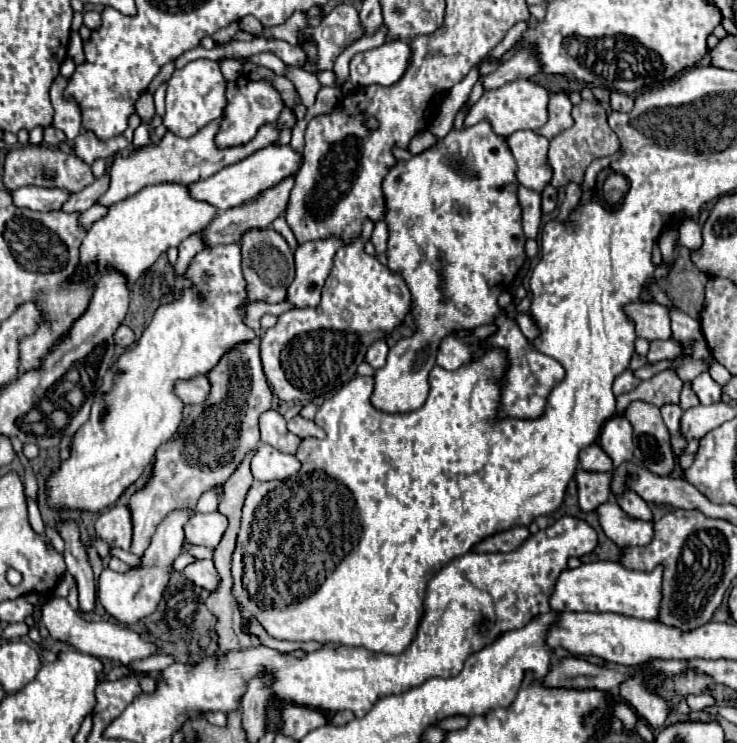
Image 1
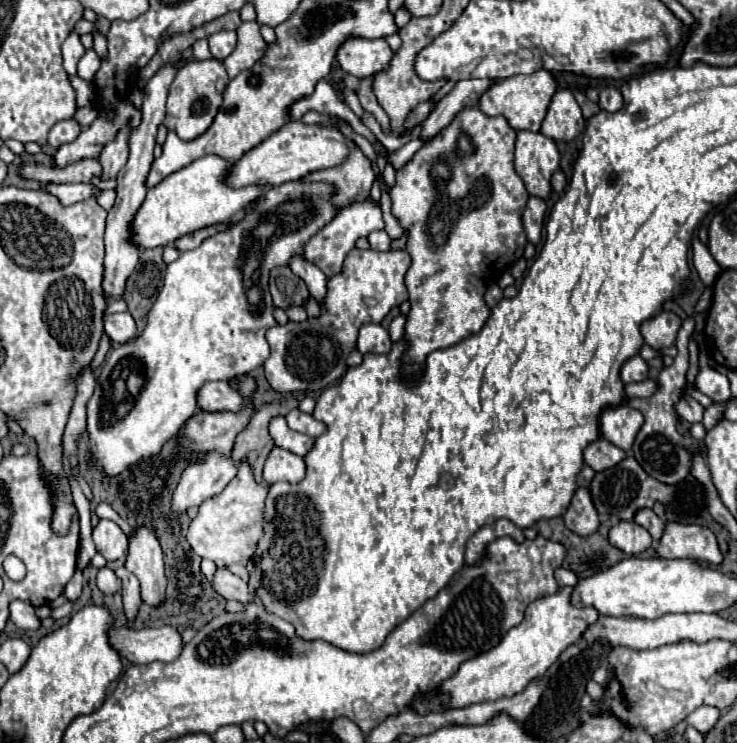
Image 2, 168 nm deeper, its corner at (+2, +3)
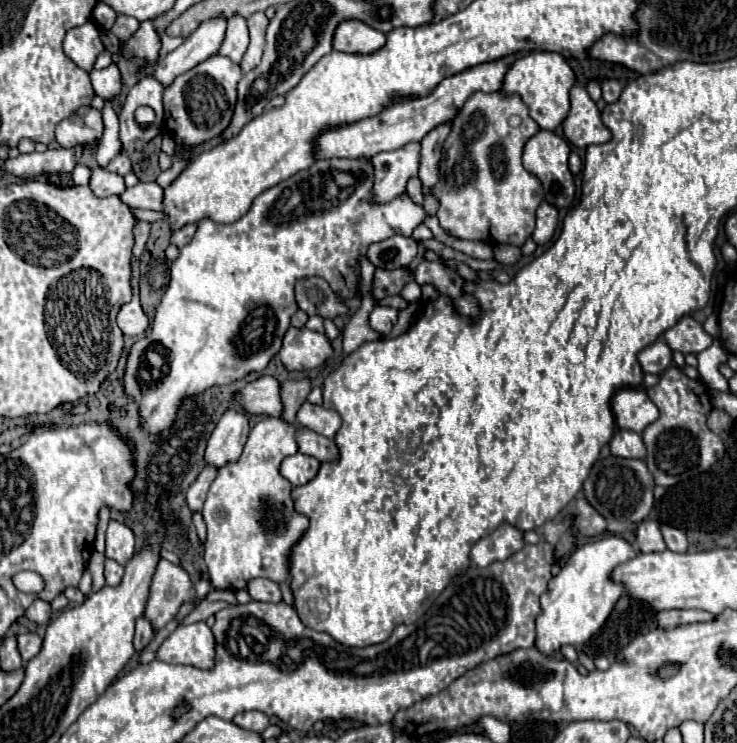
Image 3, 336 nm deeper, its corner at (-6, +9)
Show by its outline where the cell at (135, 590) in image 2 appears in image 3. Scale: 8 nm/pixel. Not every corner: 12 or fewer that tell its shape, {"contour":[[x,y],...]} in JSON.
{"contour":[[142,614],[136,620],[134,648],[142,650],[154,636],[154,628]]}

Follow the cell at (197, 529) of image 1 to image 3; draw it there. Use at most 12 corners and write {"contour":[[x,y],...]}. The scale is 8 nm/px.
{"contour":[[266,418],[202,516],[214,588],[284,582],[308,528],[278,472],[296,426]]}

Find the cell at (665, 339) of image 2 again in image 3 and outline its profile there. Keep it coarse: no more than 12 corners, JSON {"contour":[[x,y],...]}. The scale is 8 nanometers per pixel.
{"contour":[[692,316],[662,334],[672,350],[698,354],[712,338]]}

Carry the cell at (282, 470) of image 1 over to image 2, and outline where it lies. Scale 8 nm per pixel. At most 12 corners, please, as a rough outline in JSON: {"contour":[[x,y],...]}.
{"contour":[[274,448],[264,464],[264,480],[298,484],[304,460]]}

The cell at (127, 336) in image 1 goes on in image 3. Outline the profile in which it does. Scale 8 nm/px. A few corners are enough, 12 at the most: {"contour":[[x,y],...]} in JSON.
{"contour":[[140,261],[132,266],[133,297],[118,312],[126,336],[142,336],[148,318],[140,306]]}

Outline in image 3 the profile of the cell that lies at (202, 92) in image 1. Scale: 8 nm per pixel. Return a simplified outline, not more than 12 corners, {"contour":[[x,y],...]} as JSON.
{"contour":[[214,54],[164,90],[178,144],[220,136],[240,66]]}

